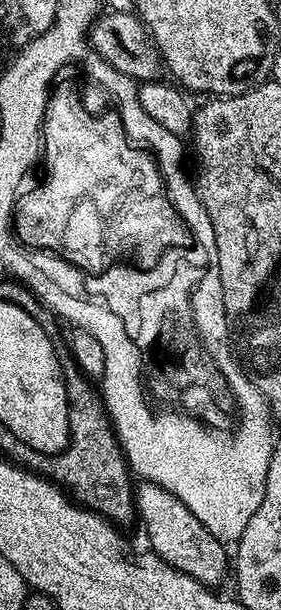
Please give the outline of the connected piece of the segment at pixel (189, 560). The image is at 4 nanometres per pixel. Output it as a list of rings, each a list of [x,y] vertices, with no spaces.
[[[143,481],[135,493],[135,507],[138,520],[143,520],[143,529],[147,532],[150,552],[159,556],[162,561],[172,565],[177,571],[197,579],[208,587],[219,587],[229,577],[229,553],[226,553],[224,542],[218,541],[203,526],[201,519],[189,511],[177,495],[165,491],[165,487],[154,485],[152,481]]]

